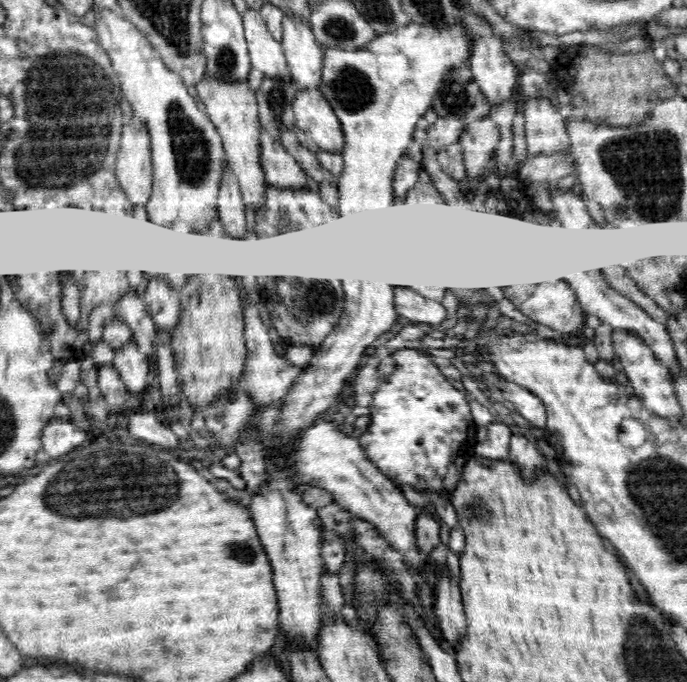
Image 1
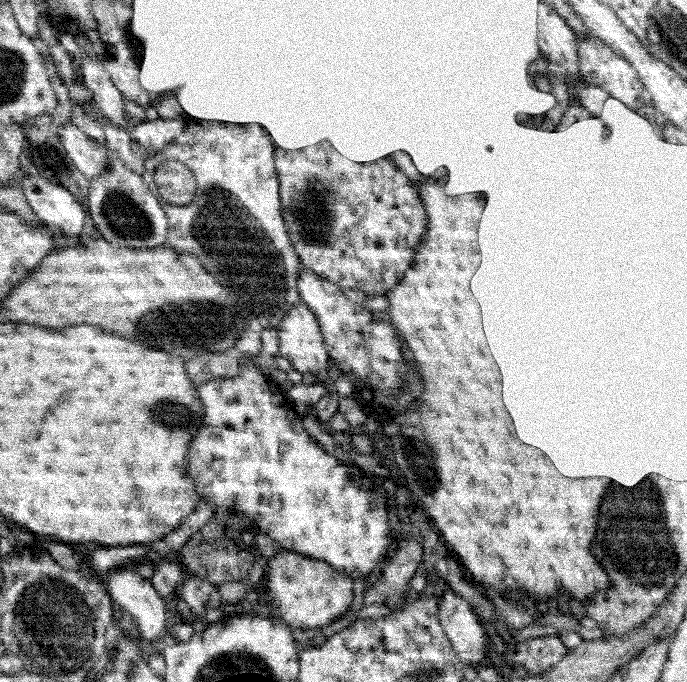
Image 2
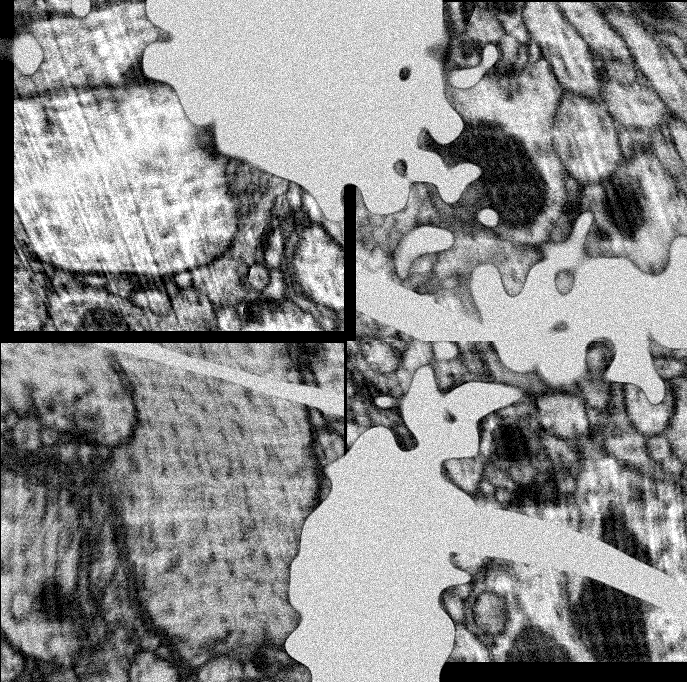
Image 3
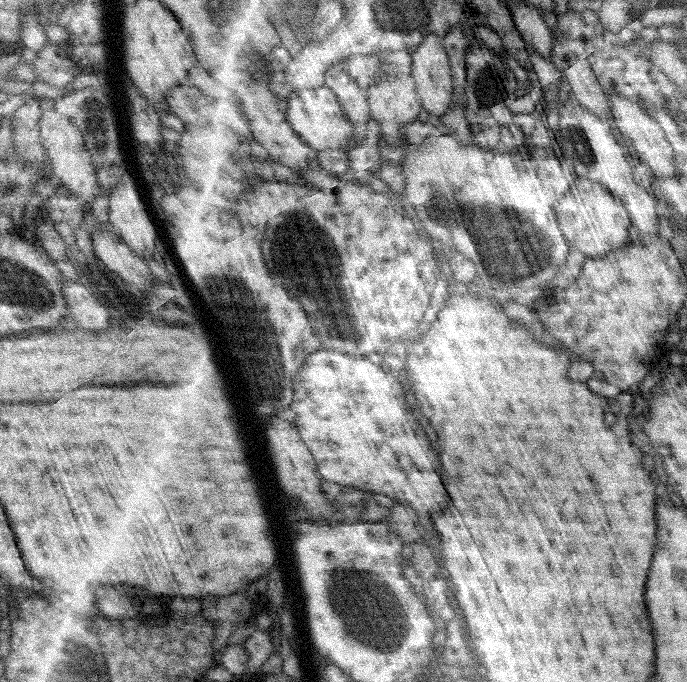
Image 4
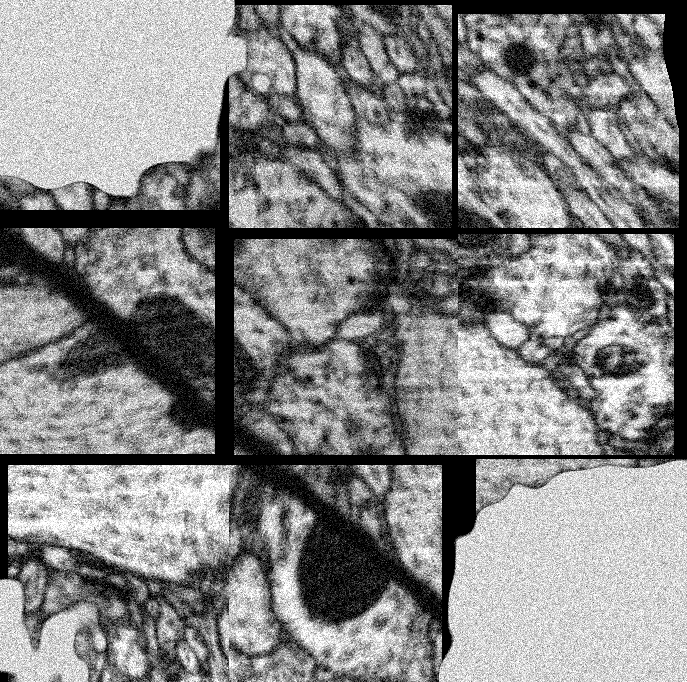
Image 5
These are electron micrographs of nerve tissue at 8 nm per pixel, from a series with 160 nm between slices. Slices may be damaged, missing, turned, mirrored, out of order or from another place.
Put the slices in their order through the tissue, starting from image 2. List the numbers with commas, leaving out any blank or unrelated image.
2, 3, 4, 5, 1

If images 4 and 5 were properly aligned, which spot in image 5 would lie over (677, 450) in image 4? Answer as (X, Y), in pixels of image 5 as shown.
(612, 394)

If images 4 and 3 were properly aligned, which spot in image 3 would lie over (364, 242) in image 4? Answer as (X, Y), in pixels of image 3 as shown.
(677, 558)

